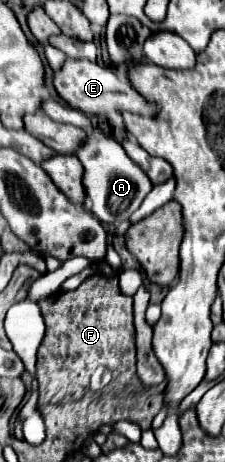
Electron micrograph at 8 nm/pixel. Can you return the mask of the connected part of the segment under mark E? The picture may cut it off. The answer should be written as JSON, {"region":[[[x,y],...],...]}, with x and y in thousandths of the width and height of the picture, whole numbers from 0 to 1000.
{"region":[[[298,126],[271,143],[271,152],[253,152],[236,160],[236,186],[253,195],[253,203],[316,229],[342,234],[378,247],[467,247],[476,234],[493,238],[591,238],[618,247],[671,247],[680,234],[662,229],[662,221],[644,221],[556,173],[529,173],[493,152],[449,147],[431,134],[378,130],[378,126]]]}

